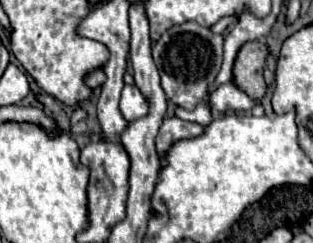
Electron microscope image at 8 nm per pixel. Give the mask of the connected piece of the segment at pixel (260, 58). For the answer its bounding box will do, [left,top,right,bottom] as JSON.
[235,41,271,101]

